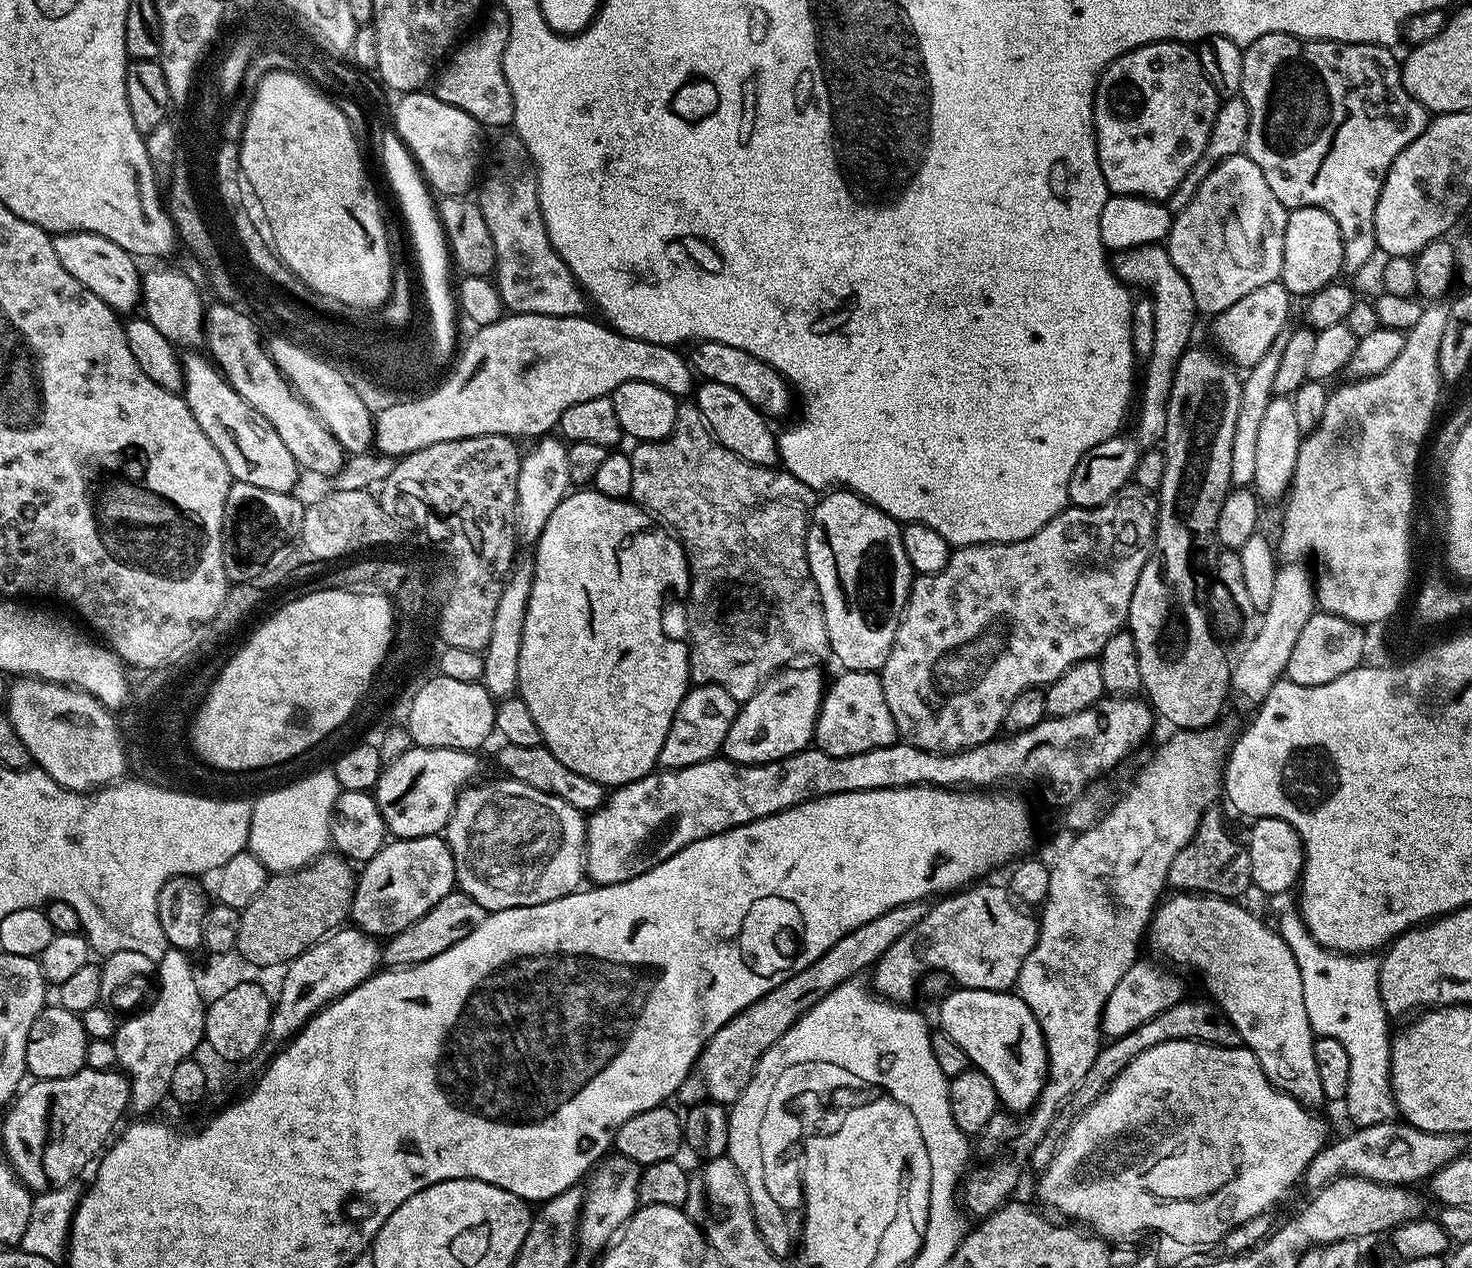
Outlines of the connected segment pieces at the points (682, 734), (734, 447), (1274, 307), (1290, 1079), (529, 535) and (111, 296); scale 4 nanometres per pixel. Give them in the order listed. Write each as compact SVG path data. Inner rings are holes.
M697 684L689 687L678 710L671 720L670 730L662 750L659 751L659 765L663 769L685 768L700 761L713 759L722 749L726 731L734 722L738 702L726 694L718 684Z
M704 380L703 383L695 389L694 403L696 408L702 414L706 426L712 431L712 435L726 450L738 454L751 464L757 464L763 468L771 468L779 461L780 451L776 445L778 436L772 428L764 413L751 404L738 390L730 390L730 386L722 386L722 382L713 380Z
M1280 280L1270 282L1266 286L1258 286L1254 294L1246 294L1246 298L1238 298L1234 306L1215 313L1212 324L1212 336L1216 339L1215 347L1233 365L1247 370L1270 350L1274 338L1278 338L1285 331L1284 323L1288 320L1288 311L1294 303L1293 297Z
M1176 892L1167 898L1161 899L1157 909L1152 914L1152 923L1146 933L1147 943L1152 943L1152 948L1169 965L1189 964L1194 971L1200 972L1204 979L1204 988L1212 1003L1217 1004L1224 1011L1224 1017L1234 1025L1236 1032L1240 1035L1243 1047L1249 1048L1258 1058L1266 1078L1276 1087L1279 1092L1285 1092L1290 1098L1294 1098L1309 1110L1316 1110L1319 1104L1325 1103L1324 1091L1322 1090L1322 1078L1318 1075L1318 1065L1314 1058L1314 1042L1316 1036L1311 1028L1310 1019L1306 1014L1305 999L1302 996L1302 975L1299 974L1298 964L1295 962L1294 954L1291 953L1290 946L1287 945L1275 927L1272 928L1264 920L1259 920L1248 908L1243 908L1236 900L1226 900L1223 896L1206 896L1203 894L1193 894L1191 892Z
M549 434L537 439L532 449L523 453L518 470L518 498L516 499L516 538L521 545L535 545L546 526L546 518L554 514L554 506L562 502L573 483L568 448L563 439Z
M61 232L52 236L54 254L58 254L58 262L86 290L98 294L102 302L106 302L118 314L125 314L132 307L141 303L140 282L141 269L136 269L137 257L131 256L122 246L110 242L110 238L102 238L97 232Z

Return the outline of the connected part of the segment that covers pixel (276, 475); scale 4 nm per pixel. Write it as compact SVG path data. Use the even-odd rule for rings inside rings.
M196 350L183 357L184 386L182 395L188 404L190 414L202 426L202 434L214 442L218 454L222 454L226 466L230 470L233 481L250 482L250 486L262 486L262 490L278 490L292 492L296 479L302 476L296 459L286 450L282 438L278 438L278 430L244 401L224 379L220 371L205 356L199 356Z

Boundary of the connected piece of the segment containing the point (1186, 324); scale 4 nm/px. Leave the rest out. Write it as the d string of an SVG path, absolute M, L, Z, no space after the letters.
M1146 244L1141 248L1127 248L1125 252L1115 253L1110 263L1113 272L1125 284L1149 284L1152 287L1150 298L1154 302L1154 350L1146 357L1148 369L1144 372L1144 393L1138 396L1140 417L1136 420L1136 436L1117 434L1106 442L1095 444L1086 454L1082 454L1082 458L1078 458L1074 474L1070 474L1068 499L1078 508L1099 508L1111 500L1123 489L1120 487L1124 483L1132 480L1140 455L1163 441L1166 434L1166 410L1176 367L1193 343L1192 331L1198 319L1190 282L1186 282L1178 266L1174 266L1167 247Z

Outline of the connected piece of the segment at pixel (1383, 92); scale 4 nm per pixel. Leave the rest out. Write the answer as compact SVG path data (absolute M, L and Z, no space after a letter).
M1275 32L1274 34L1262 34L1262 38L1247 45L1242 58L1240 95L1244 97L1246 106L1250 106L1250 130L1248 131L1246 155L1252 159L1254 166L1258 166L1258 170L1262 170L1266 183L1270 186L1270 192L1274 194L1274 198L1278 198L1278 202L1284 204L1285 208L1289 210L1320 208L1326 214L1330 214L1330 218L1334 218L1334 222L1338 222L1338 230L1344 243L1343 271L1348 274L1360 270L1376 251L1374 212L1378 210L1378 196L1382 194L1386 174L1390 170L1394 158L1398 158L1398 154L1402 154L1402 150L1406 150L1406 146L1410 146L1410 142L1414 142L1414 138L1418 138L1418 134L1422 134L1422 130L1426 130L1430 119L1428 109L1422 107L1406 90L1400 73L1401 61L1398 56L1396 60L1396 56L1392 52L1395 51L1391 47L1382 44L1343 44L1337 40L1301 40L1299 36L1291 36L1289 32Z

